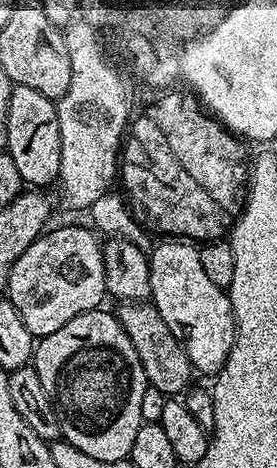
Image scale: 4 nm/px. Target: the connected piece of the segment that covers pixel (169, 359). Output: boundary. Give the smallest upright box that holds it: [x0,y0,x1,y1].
[117,301,193,397]

